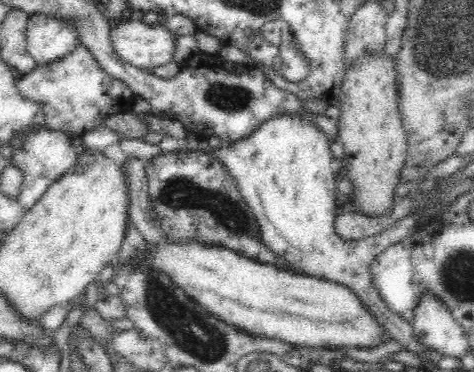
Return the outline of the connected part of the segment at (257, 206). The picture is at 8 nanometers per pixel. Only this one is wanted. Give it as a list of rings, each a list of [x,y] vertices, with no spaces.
[[[281,112],[273,114],[269,120],[262,124],[249,136],[241,140],[230,142],[227,148],[204,148],[203,153],[209,153],[217,157],[231,178],[236,180],[241,196],[254,212],[258,220],[261,240],[271,252],[280,256],[295,272],[301,275],[307,274],[312,277],[323,278],[328,281],[338,282],[343,286],[348,286],[353,293],[359,297],[361,303],[367,307],[369,313],[375,317],[375,321],[388,335],[388,339],[396,341],[403,345],[403,349],[413,350],[413,353],[429,352],[414,337],[412,324],[405,321],[401,315],[395,314],[389,310],[389,307],[383,302],[383,299],[377,293],[377,289],[371,285],[371,275],[369,268],[373,259],[381,254],[388,246],[401,242],[410,234],[413,234],[422,224],[420,218],[423,212],[413,212],[395,223],[381,234],[370,236],[358,241],[343,241],[335,233],[335,196],[337,192],[337,182],[334,173],[334,159],[329,148],[330,139],[315,122],[308,118],[302,118],[300,114],[290,114],[290,112]]]

